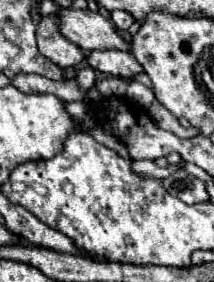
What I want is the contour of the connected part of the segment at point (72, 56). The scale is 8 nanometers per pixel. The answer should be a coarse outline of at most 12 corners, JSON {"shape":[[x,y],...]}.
{"shape":[[44,17],[36,29],[38,51],[58,67],[74,67],[82,49],[56,29],[56,17]]}

